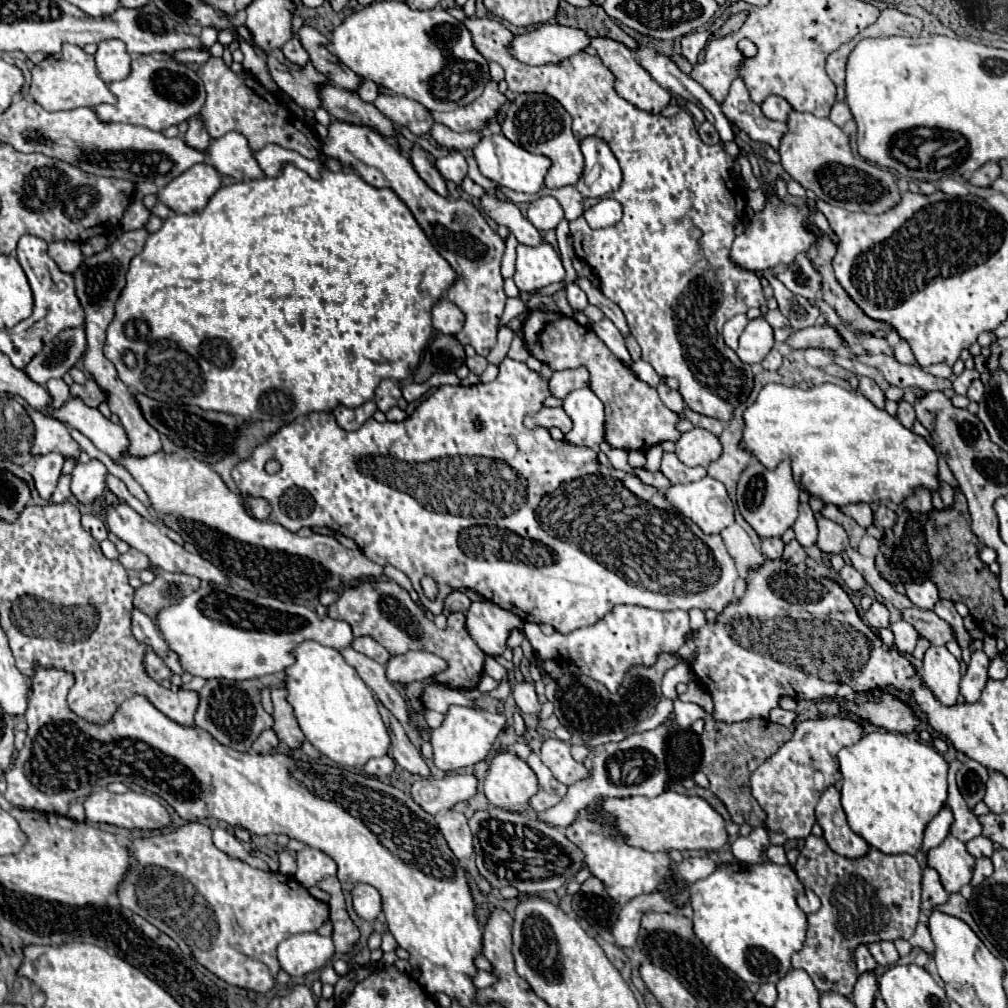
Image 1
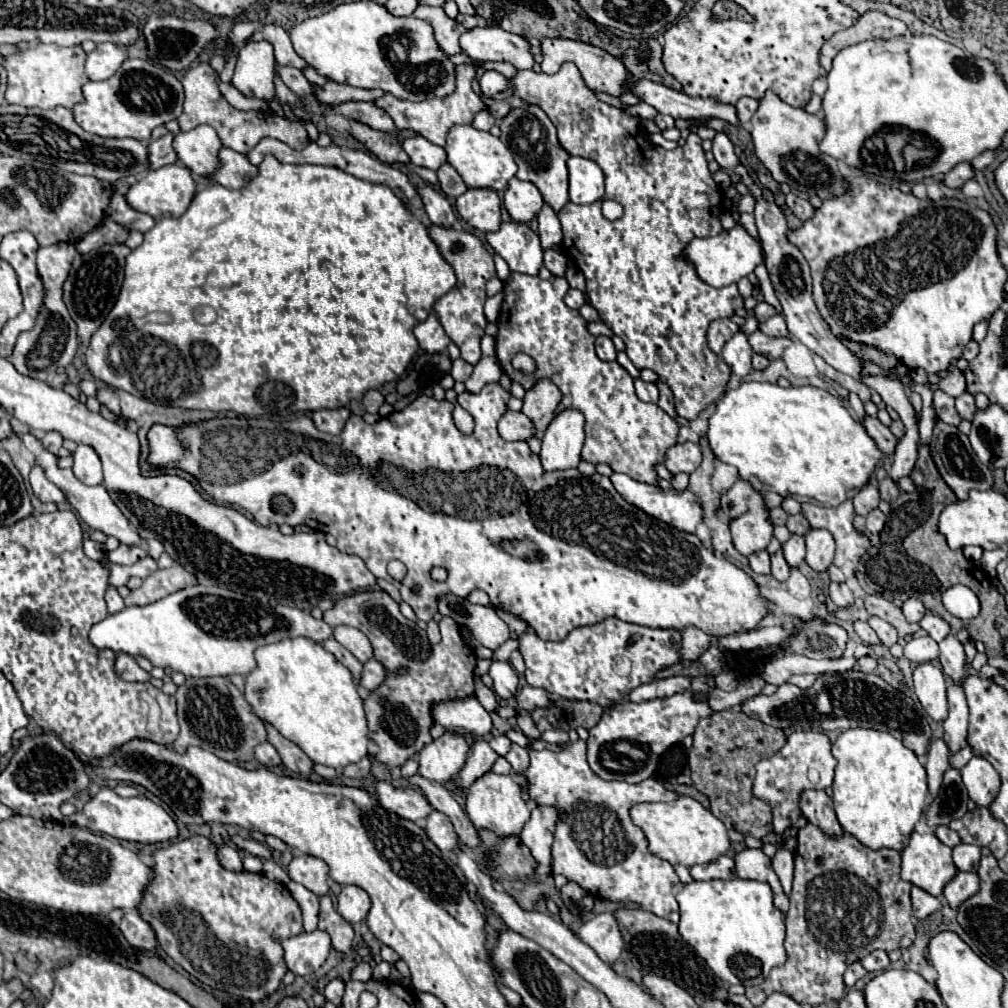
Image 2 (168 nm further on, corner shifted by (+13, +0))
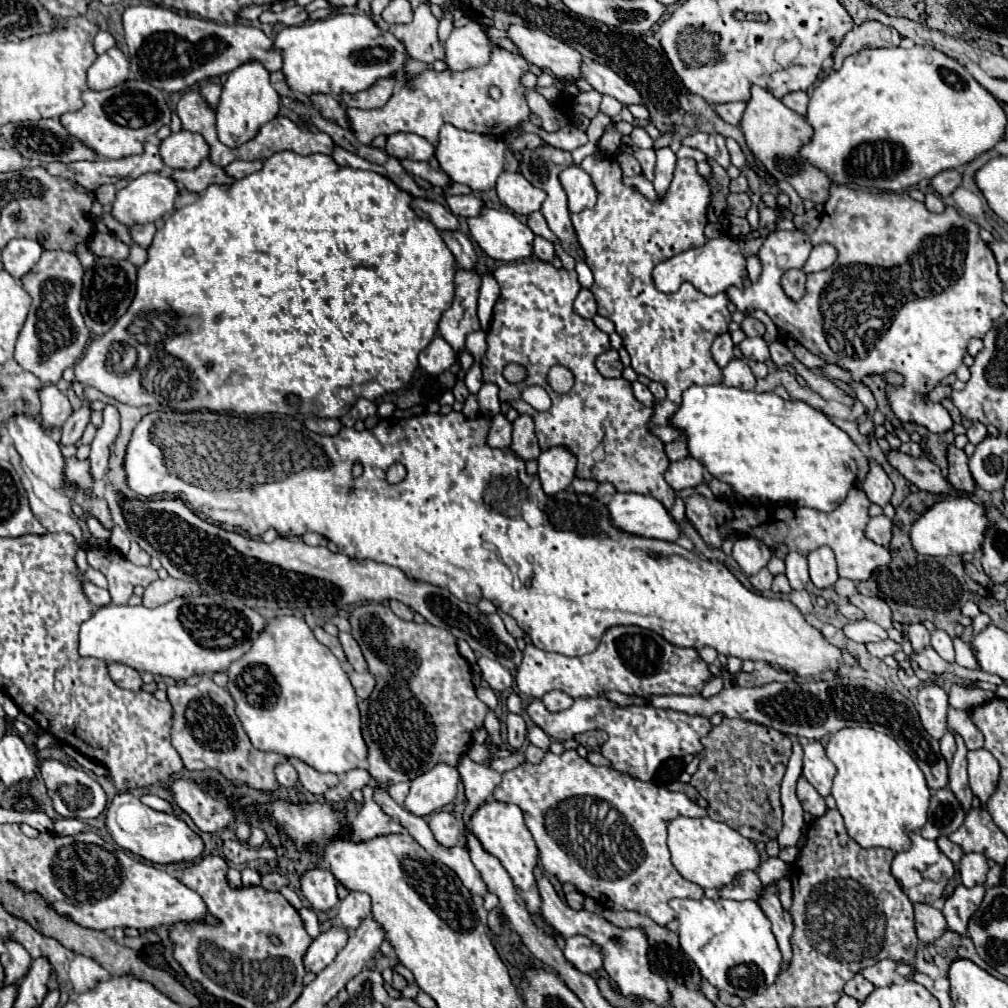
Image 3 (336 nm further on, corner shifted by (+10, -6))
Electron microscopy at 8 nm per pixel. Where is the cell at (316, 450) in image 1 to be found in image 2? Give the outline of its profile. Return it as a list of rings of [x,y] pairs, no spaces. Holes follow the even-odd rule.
[[[487,384],[479,394],[469,394],[463,392],[457,396],[457,402],[473,416],[475,428],[471,434],[463,434],[455,422],[453,422],[453,404],[447,400],[435,400],[431,396],[419,396],[415,402],[411,402],[405,410],[389,414],[389,418],[381,418],[375,424],[363,422],[361,416],[351,416],[339,436],[325,434],[315,428],[313,420],[309,416],[297,416],[295,420],[285,420],[285,422],[271,422],[271,420],[257,420],[257,418],[229,418],[229,416],[215,416],[211,420],[201,420],[201,422],[187,422],[181,426],[165,426],[165,424],[153,424],[147,432],[147,442],[149,442],[149,456],[147,462],[151,468],[179,468],[183,472],[189,472],[199,486],[211,496],[217,504],[227,504],[227,506],[237,506],[247,510],[253,520],[261,526],[271,526],[271,524],[307,524],[313,530],[321,530],[325,534],[333,534],[337,538],[337,546],[341,552],[361,556],[367,564],[367,568],[377,576],[383,578],[391,584],[395,584],[403,596],[403,600],[413,608],[417,620],[429,622],[437,614],[437,598],[439,594],[455,594],[455,596],[467,596],[475,588],[481,588],[489,594],[491,604],[495,608],[507,610],[521,620],[525,620],[531,628],[535,628],[537,636],[541,640],[551,640],[559,642],[565,640],[565,636],[581,626],[593,626],[597,622],[603,622],[605,618],[619,618],[623,622],[633,622],[649,628],[673,628],[673,630],[683,630],[687,626],[695,626],[703,630],[709,636],[729,636],[737,632],[749,632],[759,626],[759,622],[769,614],[771,602],[759,592],[759,586],[753,582],[751,576],[747,576],[741,568],[735,564],[727,562],[725,558],[717,558],[709,548],[701,544],[701,540],[695,534],[687,534],[681,530],[675,530],[667,524],[663,524],[657,518],[647,516],[645,512],[637,510],[629,502],[617,494],[613,488],[611,480],[601,474],[593,474],[591,478],[581,476],[577,468],[563,470],[563,472],[545,472],[541,468],[539,456],[533,454],[527,446],[527,442],[505,442],[497,434],[497,422],[499,418],[507,412],[507,400],[511,398],[509,392],[505,392],[499,384]],[[277,496],[285,496],[291,502],[291,512],[281,514],[273,508],[273,500]],[[389,560],[401,560],[407,566],[407,574],[403,580],[393,580],[387,572],[387,562]],[[443,566],[447,570],[447,580],[445,582],[435,582],[431,580],[431,568]]]

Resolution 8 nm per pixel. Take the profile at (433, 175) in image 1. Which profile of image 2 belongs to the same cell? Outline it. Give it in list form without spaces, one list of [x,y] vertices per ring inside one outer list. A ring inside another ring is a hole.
[[[423,186],[419,190],[421,198],[423,198],[423,204],[425,204],[425,212],[429,216],[429,222],[431,224],[437,224],[437,226],[455,226],[457,218],[449,206],[449,202],[445,200],[443,194],[439,194],[437,190],[433,190],[431,186]]]

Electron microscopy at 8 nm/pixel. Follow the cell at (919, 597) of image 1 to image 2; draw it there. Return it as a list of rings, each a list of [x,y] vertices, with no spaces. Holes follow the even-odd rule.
[[[909,598],[903,604],[903,614],[905,614],[907,622],[919,622],[923,618],[923,614],[925,614],[925,606],[917,598]]]

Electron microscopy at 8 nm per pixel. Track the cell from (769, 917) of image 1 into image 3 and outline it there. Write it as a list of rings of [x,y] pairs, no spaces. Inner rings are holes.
[[[672,900],[680,922],[680,946],[700,968],[702,976],[718,990],[726,990],[740,998],[748,998],[774,984],[782,954],[772,934],[772,924],[756,900]]]

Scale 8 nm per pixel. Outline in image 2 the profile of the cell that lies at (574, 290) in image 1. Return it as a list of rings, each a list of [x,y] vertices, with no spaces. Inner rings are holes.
[[[569,290],[567,292],[567,296],[565,296],[565,304],[569,306],[569,308],[573,308],[573,310],[579,310],[583,304],[585,304],[587,300],[585,300],[585,294],[581,292],[581,290]]]

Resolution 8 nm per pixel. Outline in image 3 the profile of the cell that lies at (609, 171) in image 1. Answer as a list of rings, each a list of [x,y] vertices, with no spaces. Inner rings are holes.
[[[572,164],[560,174],[560,182],[568,194],[568,210],[570,212],[582,212],[586,208],[594,208],[598,194],[592,184],[592,178],[588,172],[584,172],[580,166]]]

